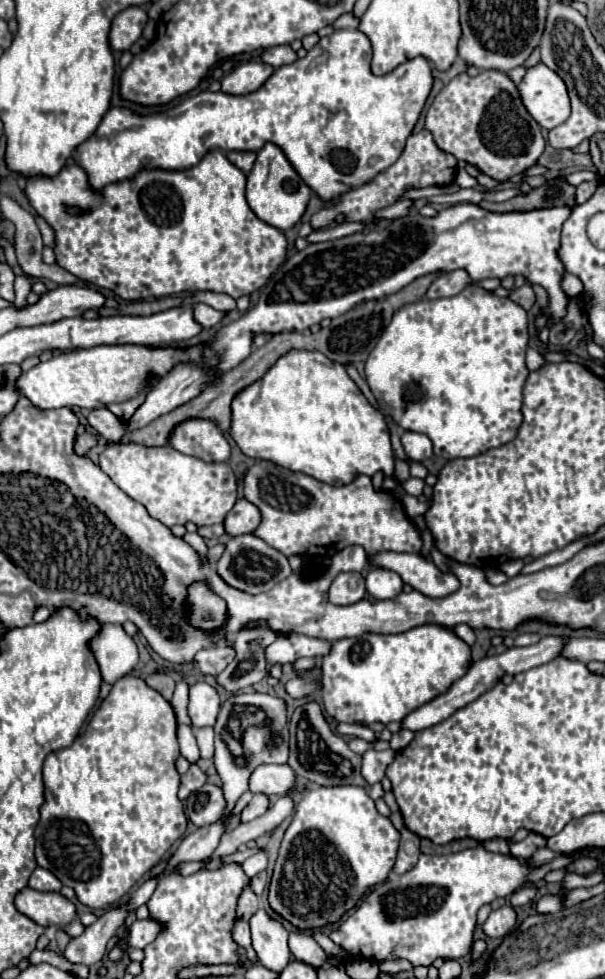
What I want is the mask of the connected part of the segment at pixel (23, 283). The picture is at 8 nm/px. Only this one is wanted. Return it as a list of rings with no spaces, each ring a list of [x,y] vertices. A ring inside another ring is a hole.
[[[16,276],[14,281],[15,302],[17,309],[22,309],[27,305],[27,296],[31,291],[31,285],[26,277]]]

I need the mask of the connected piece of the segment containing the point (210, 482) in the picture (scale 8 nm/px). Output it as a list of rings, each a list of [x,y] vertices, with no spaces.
[[[113,443],[113,445],[107,445],[107,449],[101,453],[99,467],[111,477],[111,481],[125,495],[129,495],[131,499],[141,503],[153,519],[161,521],[167,527],[185,525],[187,521],[195,523],[197,527],[223,523],[225,515],[231,511],[231,507],[237,501],[237,483],[235,483],[235,475],[231,471],[229,463],[207,463],[199,457],[183,455],[169,445],[165,445],[165,447],[143,447],[137,443]]]

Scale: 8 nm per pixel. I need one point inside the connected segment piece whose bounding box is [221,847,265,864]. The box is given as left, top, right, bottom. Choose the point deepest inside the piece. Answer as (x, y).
(238, 857)

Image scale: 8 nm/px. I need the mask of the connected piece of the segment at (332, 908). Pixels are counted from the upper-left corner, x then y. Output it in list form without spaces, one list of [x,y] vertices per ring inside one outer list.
[[[313,787],[297,805],[293,821],[281,841],[269,885],[271,909],[299,931],[311,931],[341,921],[347,911],[357,907],[369,887],[387,879],[395,865],[399,839],[401,833],[375,809],[373,799],[363,787]]]

